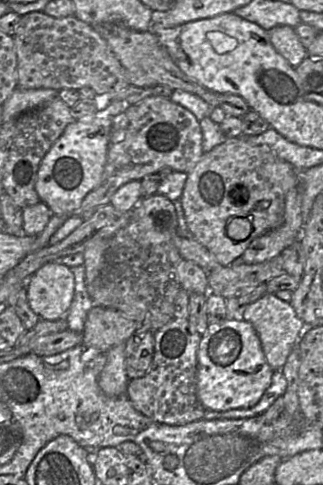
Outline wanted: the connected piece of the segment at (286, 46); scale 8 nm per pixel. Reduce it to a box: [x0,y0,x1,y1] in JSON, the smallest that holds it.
[267,25,307,68]

